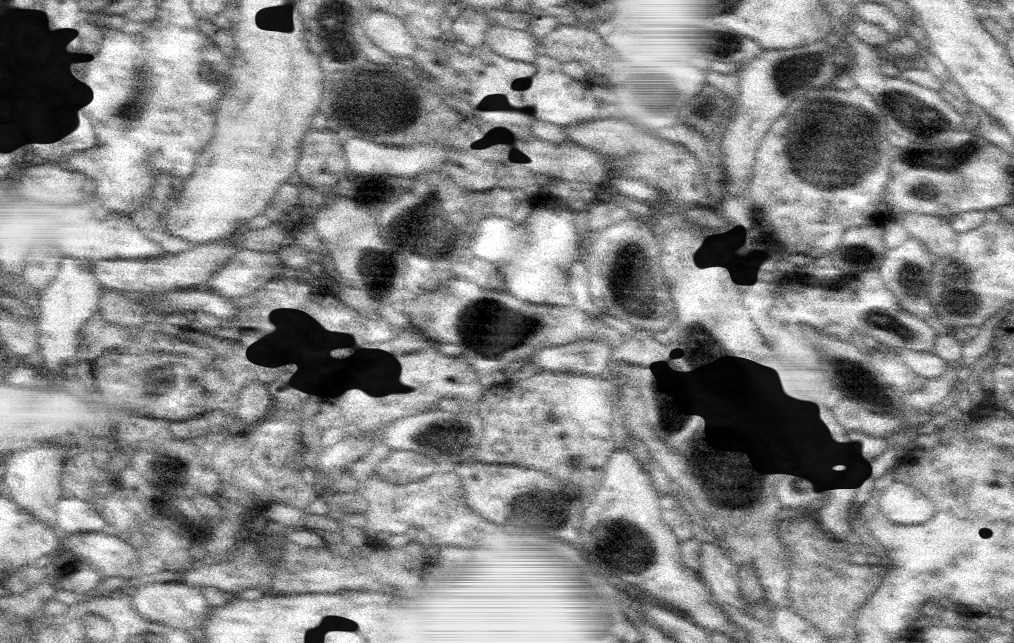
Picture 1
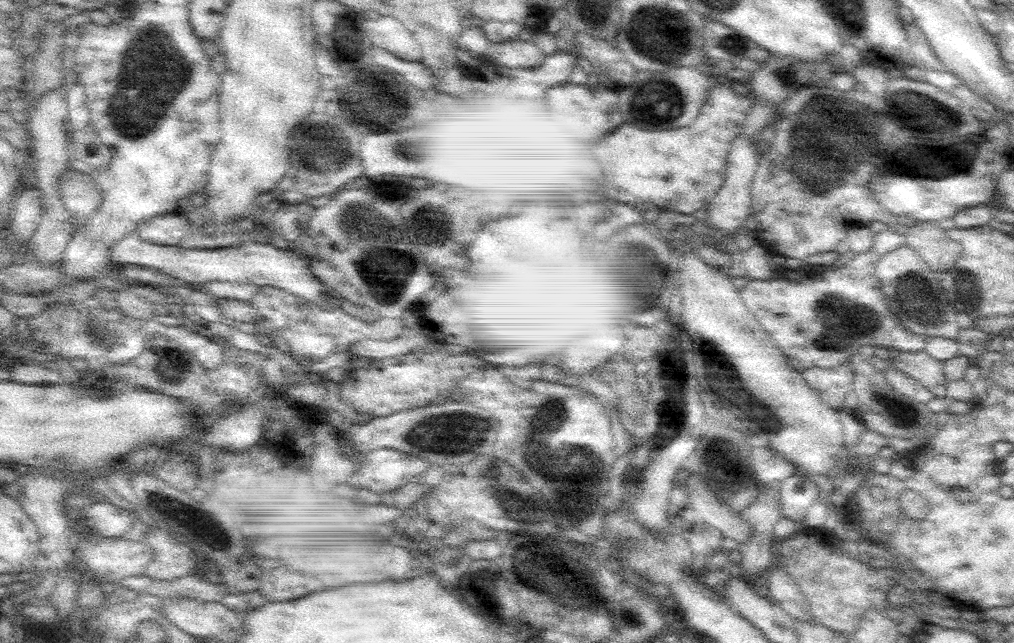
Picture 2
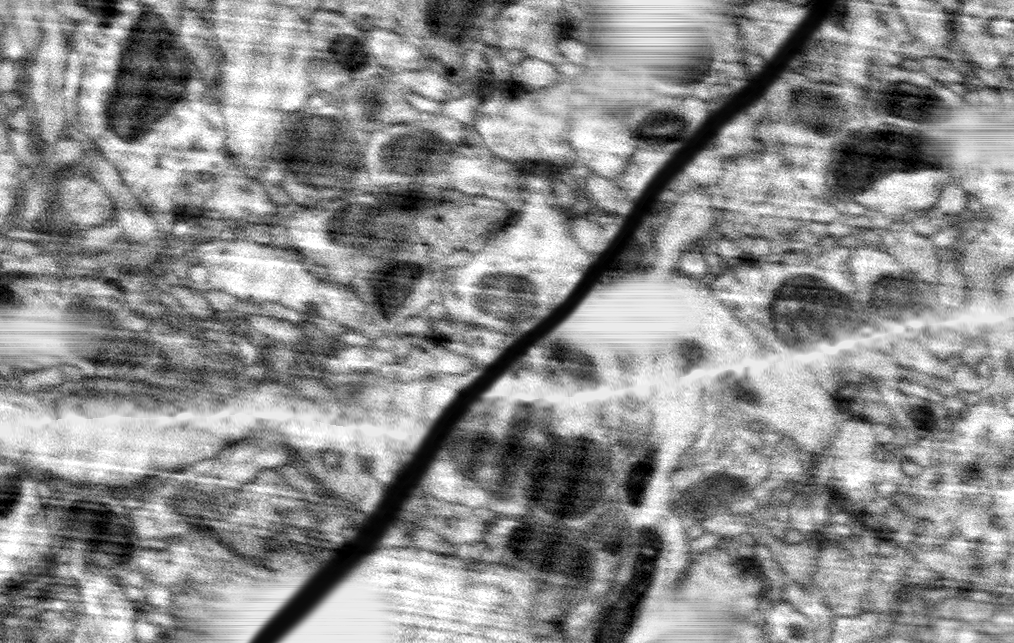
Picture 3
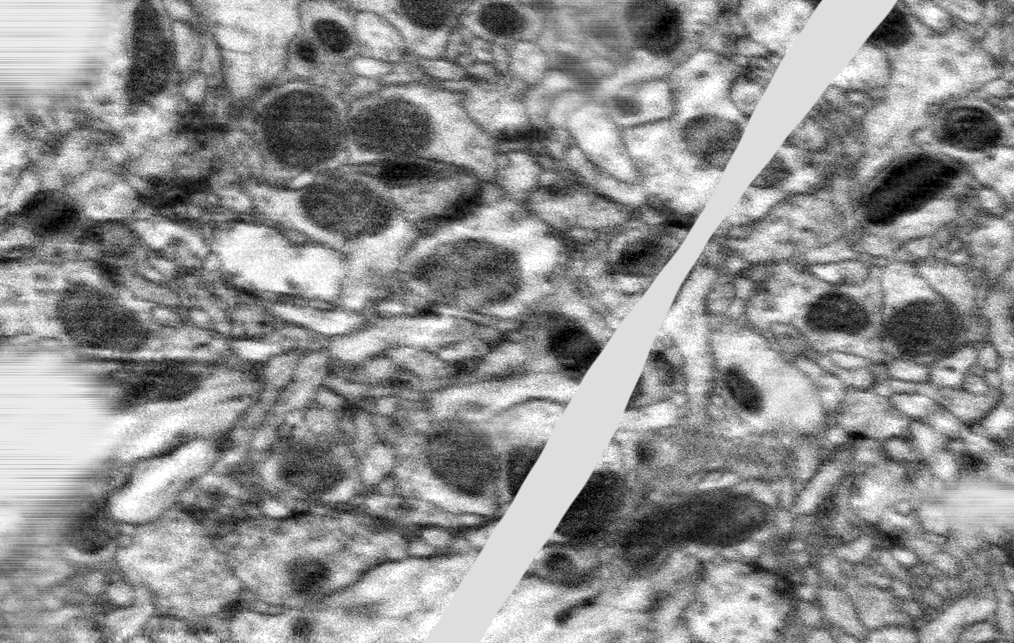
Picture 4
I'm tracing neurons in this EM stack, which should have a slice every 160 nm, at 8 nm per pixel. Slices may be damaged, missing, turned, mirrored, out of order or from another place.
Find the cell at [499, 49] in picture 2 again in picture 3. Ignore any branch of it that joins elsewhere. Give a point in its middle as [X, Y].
[534, 73]

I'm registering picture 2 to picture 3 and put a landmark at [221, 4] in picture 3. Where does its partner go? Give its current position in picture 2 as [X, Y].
[228, 0]

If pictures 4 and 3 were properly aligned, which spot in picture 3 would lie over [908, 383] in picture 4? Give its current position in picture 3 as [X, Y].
[903, 370]

